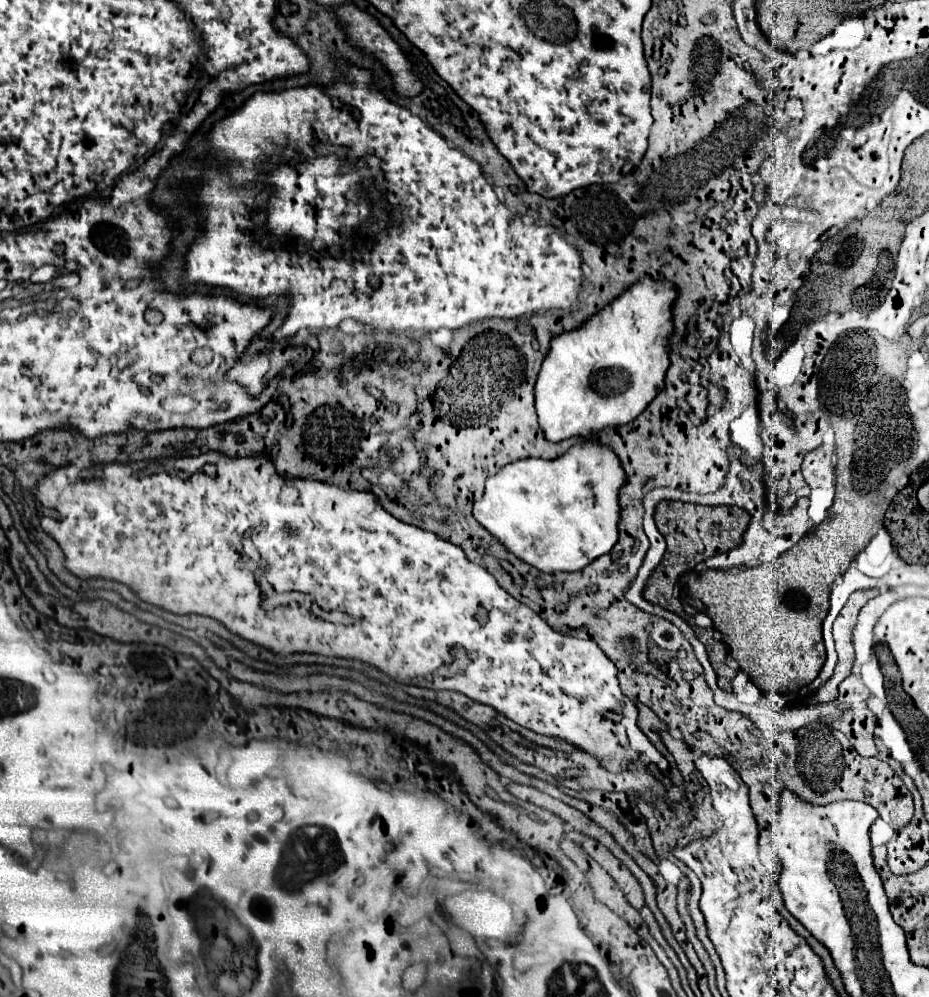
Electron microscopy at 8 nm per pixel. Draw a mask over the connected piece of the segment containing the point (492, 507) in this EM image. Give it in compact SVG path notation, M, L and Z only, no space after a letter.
M579 444L555 460L525 458L503 466L497 474L487 478L483 498L473 504L473 516L511 554L541 572L579 572L595 558L607 554L619 538L617 492L623 482L625 472L621 472L621 464L609 448Z

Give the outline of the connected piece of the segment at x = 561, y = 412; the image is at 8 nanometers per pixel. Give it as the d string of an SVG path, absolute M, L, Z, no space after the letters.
M643 280L623 292L609 308L603 308L577 330L563 332L551 340L551 348L543 360L535 382L535 410L539 426L549 442L561 442L571 436L587 436L603 428L619 428L633 422L649 402L661 392L663 378L669 368L667 336L673 332L671 306L675 288L667 282Z

